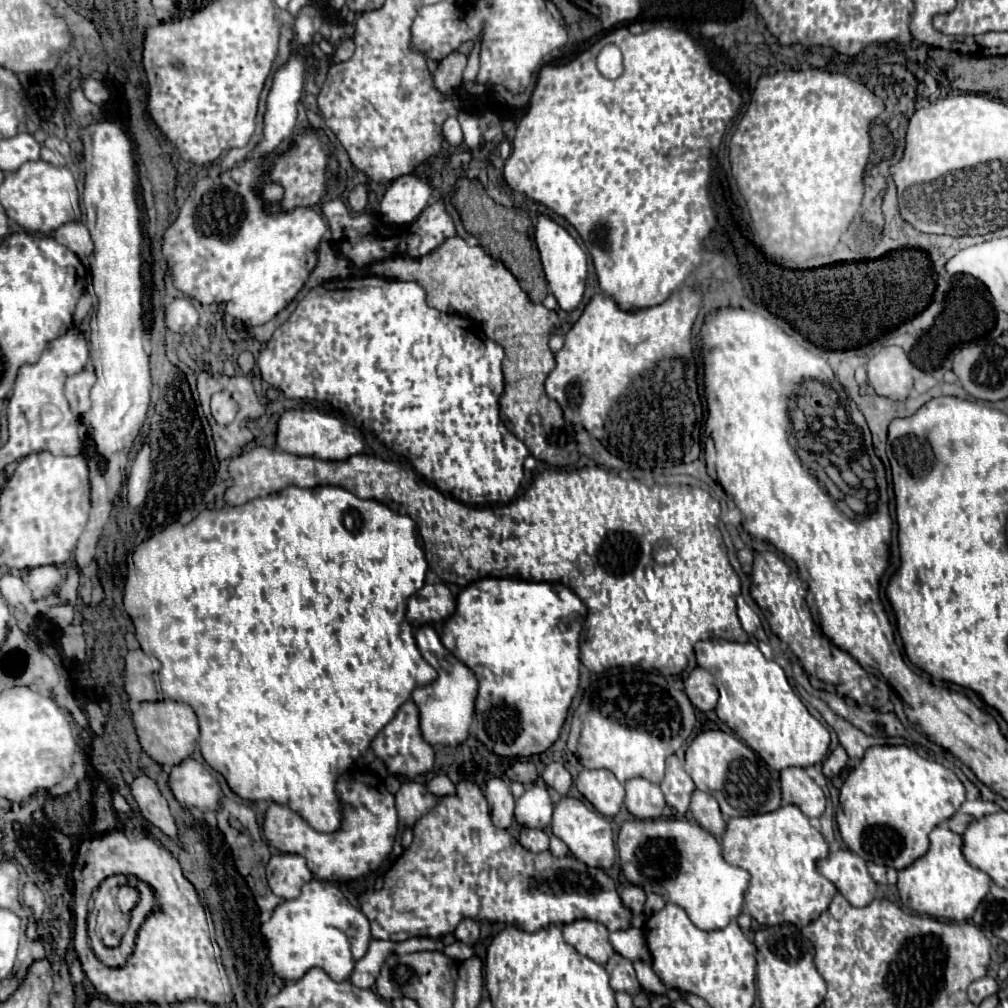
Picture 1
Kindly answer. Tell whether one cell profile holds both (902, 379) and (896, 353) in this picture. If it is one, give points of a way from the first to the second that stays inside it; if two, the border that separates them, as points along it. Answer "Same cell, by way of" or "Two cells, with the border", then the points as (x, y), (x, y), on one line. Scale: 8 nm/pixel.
Same cell, by way of (899, 366)

